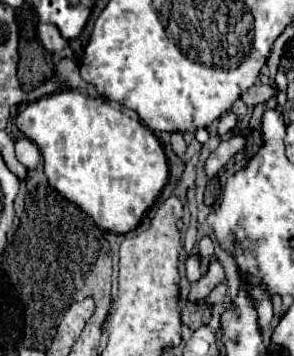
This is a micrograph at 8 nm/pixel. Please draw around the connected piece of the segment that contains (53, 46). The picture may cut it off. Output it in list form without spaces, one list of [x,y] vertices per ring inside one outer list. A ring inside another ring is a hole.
[[[40,24],[38,26],[38,38],[44,44],[44,48],[50,50],[50,54],[58,54],[66,46],[66,40],[60,36],[60,32],[54,24]]]

